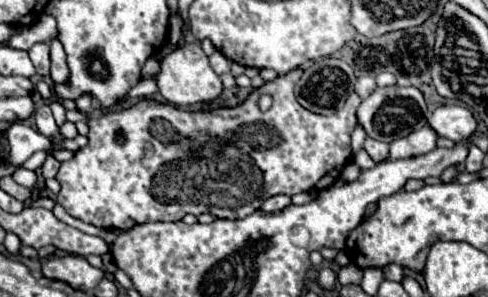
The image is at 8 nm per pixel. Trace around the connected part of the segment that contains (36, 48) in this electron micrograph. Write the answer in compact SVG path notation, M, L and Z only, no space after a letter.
M35 43L29 49L29 57L31 57L37 73L43 77L49 77L49 45L47 43Z

